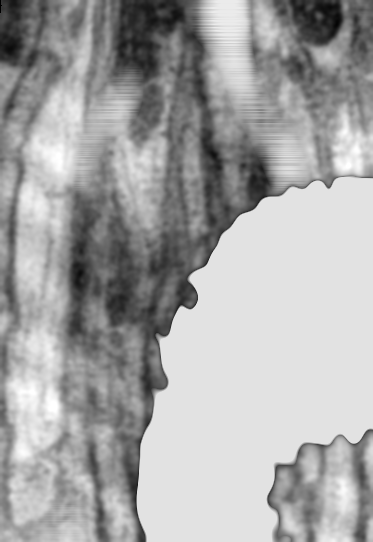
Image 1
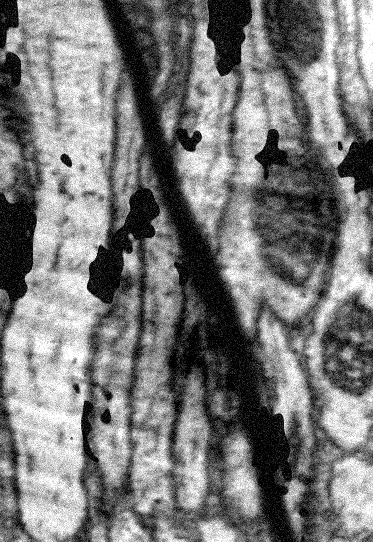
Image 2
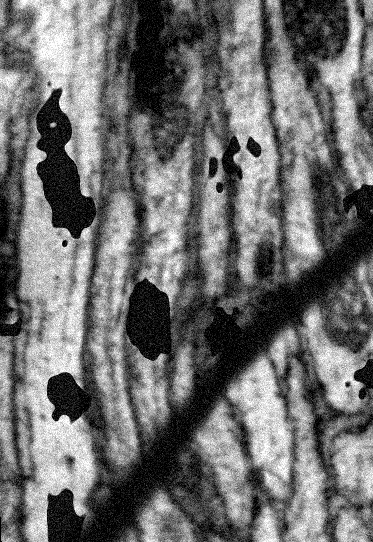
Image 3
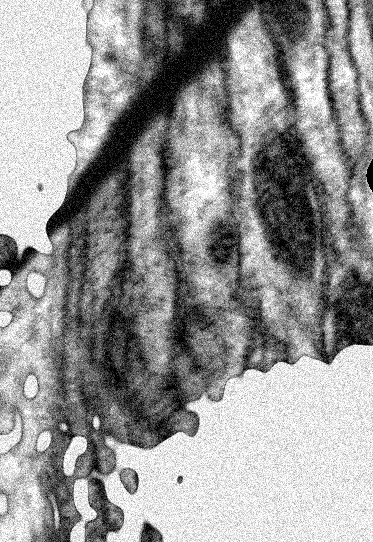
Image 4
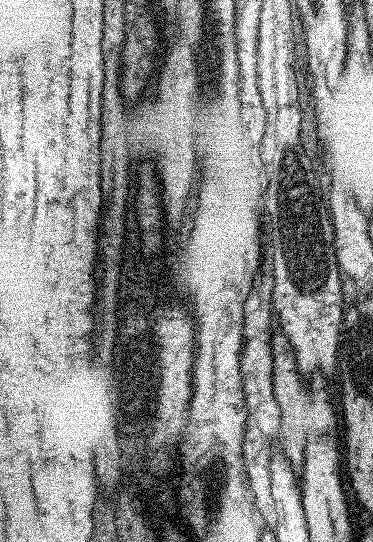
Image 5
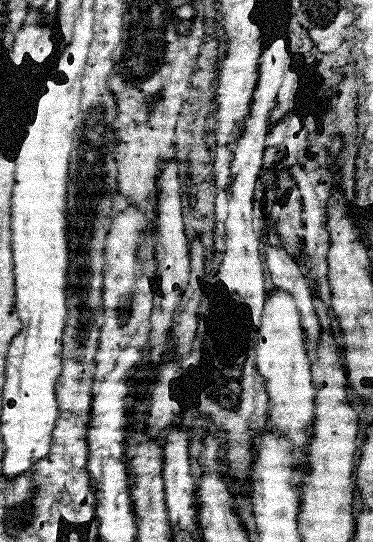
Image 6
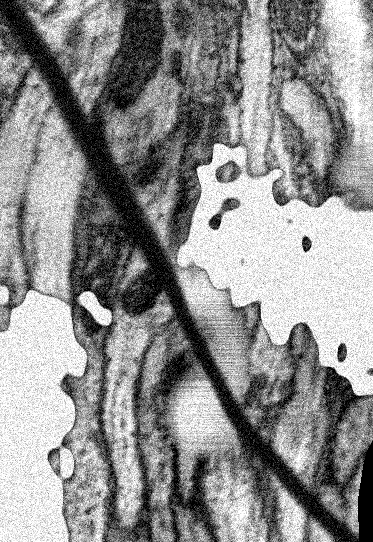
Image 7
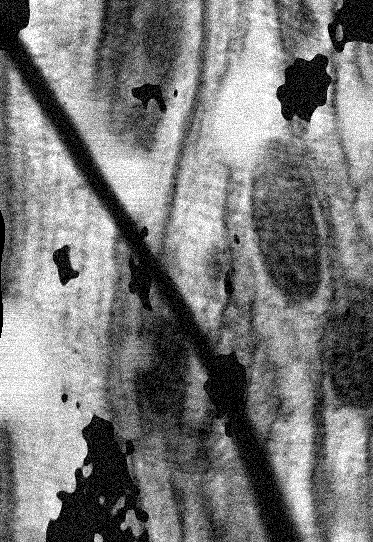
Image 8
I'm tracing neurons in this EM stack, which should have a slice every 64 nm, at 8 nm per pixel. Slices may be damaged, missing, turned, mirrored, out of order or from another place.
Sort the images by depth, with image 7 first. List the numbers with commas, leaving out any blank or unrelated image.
7, 6, 1, 3, 2, 4, 8, 5

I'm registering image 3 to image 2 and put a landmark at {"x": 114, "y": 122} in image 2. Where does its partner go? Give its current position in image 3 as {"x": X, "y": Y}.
{"x": 106, "y": 139}

